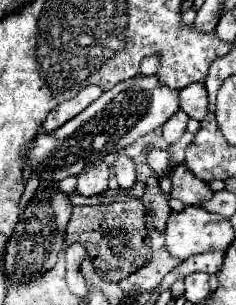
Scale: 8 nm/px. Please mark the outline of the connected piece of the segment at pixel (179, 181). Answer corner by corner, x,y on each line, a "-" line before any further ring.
184,164
174,168
170,198
176,198
184,204
202,204
202,202
210,200
212,194
214,192
208,188
208,184
196,176
192,176

